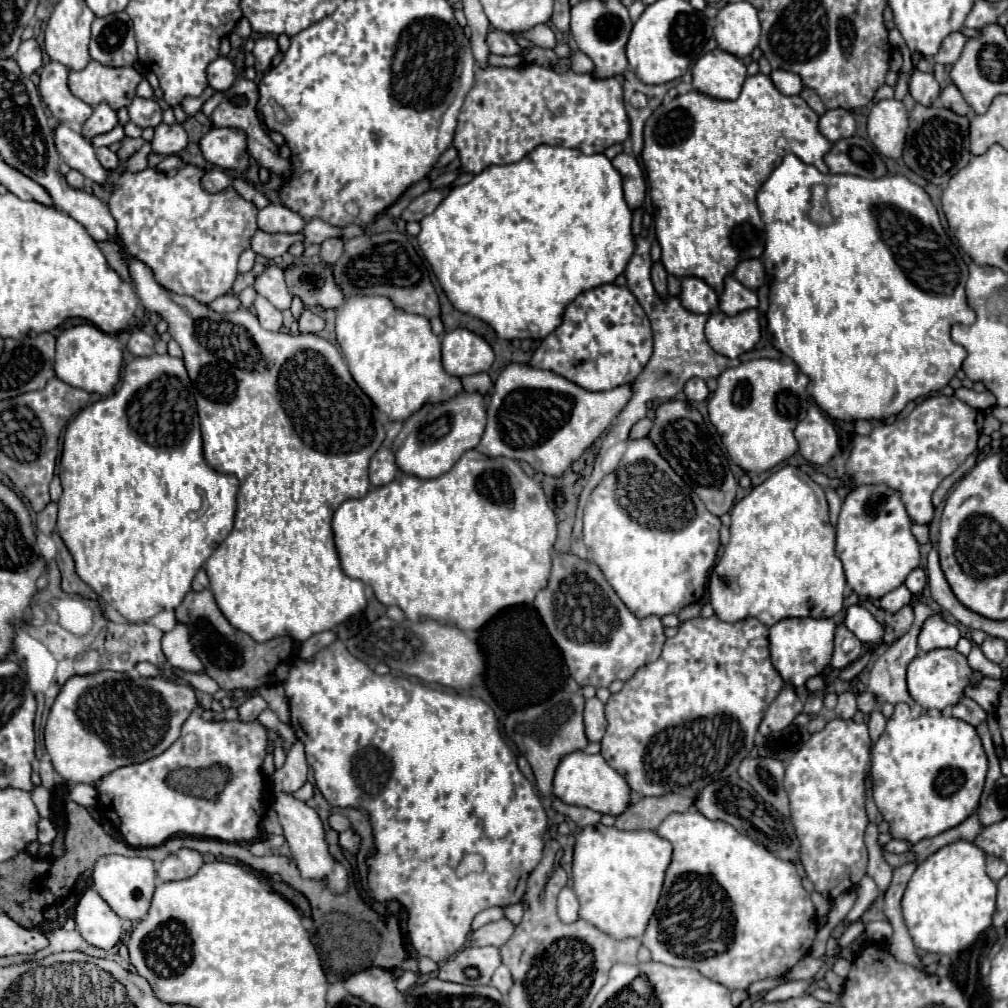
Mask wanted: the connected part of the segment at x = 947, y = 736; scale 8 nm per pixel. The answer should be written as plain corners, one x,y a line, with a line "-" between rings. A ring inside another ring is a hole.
906,703
894,705
894,713
886,721
886,729
872,749
870,773
874,777
876,807
880,809
884,821
890,825
890,835
894,839
904,839
908,843
918,843
926,837
940,835
942,831
948,831
960,825
966,817
970,817
978,809
986,781
986,771
988,757
984,753
976,729
970,723
930,711
912,717
910,705

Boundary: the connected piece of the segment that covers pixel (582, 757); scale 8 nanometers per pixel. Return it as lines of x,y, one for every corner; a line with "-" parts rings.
574,751
564,755
554,773
554,795
568,805
588,807
602,815
622,815
630,803
630,787
622,775
618,775
602,755
588,755
584,751

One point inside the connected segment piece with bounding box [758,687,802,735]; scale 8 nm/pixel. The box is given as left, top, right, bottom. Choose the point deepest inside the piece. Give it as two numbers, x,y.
786,706

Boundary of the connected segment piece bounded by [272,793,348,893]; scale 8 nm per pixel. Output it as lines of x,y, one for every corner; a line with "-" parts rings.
274,793
272,807
278,813
278,819
284,827
284,837
290,845
290,851
292,851
292,857
294,857
298,869
300,869
300,875
304,879
324,881
326,887
330,887
330,891
334,891
334,893
348,891
348,871
342,863
338,863
330,855
328,843
326,843
326,833
324,833
324,823
320,819
320,815
312,807
294,799
288,793

